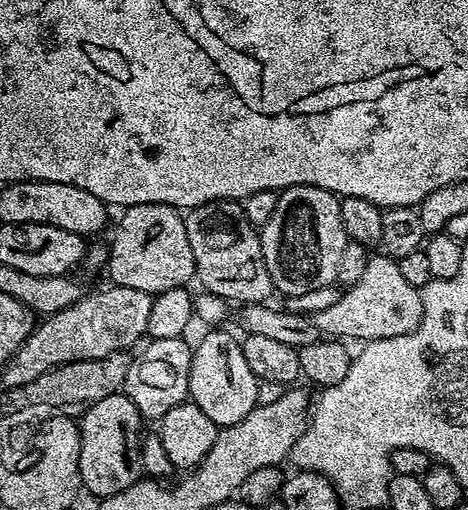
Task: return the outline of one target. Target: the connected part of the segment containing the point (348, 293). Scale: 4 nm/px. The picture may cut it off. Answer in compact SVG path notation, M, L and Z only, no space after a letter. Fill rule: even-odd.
M385 254L369 255L366 271L354 286L344 288L341 298L326 310L311 316L314 326L324 338L343 338L345 341L381 340L412 332L420 325L422 298L420 289L410 286L398 270L396 260Z

